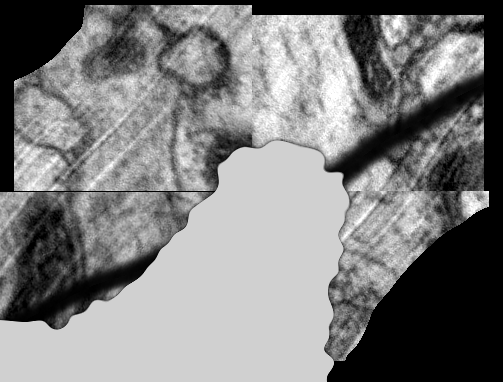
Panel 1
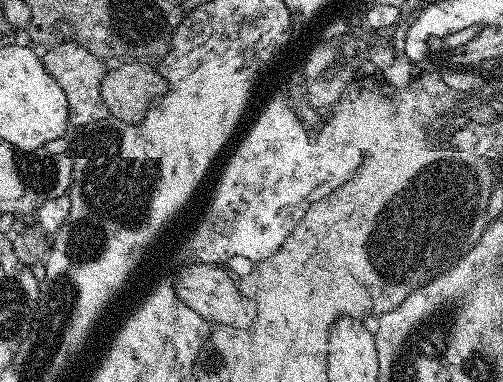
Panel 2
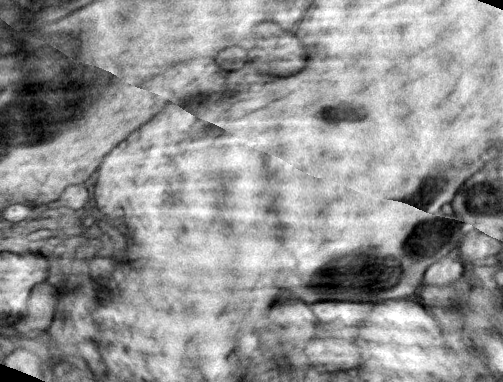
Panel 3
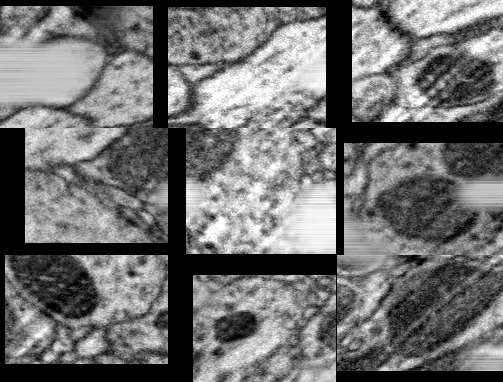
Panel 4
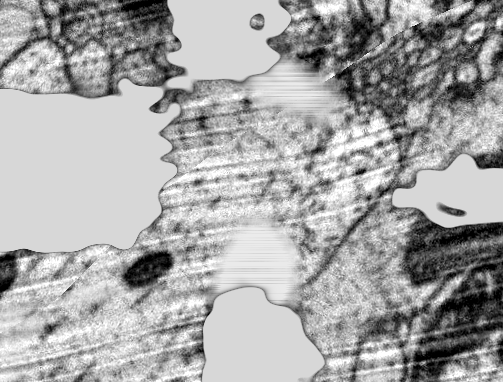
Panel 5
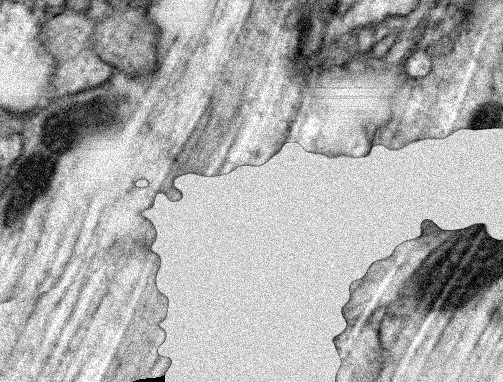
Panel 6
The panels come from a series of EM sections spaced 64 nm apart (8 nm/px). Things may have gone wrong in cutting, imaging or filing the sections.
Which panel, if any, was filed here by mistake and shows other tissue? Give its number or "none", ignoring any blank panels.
4

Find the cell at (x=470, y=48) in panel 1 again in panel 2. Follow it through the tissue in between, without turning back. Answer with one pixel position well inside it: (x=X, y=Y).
(x=17, y=98)

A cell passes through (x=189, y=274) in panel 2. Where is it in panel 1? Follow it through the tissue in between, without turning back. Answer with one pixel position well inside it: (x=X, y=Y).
(x=196, y=57)

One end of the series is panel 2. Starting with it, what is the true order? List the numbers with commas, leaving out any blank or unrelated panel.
2, 5, 3, 6, 1

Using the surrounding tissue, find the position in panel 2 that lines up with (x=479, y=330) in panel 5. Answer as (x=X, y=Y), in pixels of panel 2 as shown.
(x=449, y=343)

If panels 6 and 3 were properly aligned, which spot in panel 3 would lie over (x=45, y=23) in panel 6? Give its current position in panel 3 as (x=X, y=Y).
(x=358, y=367)

